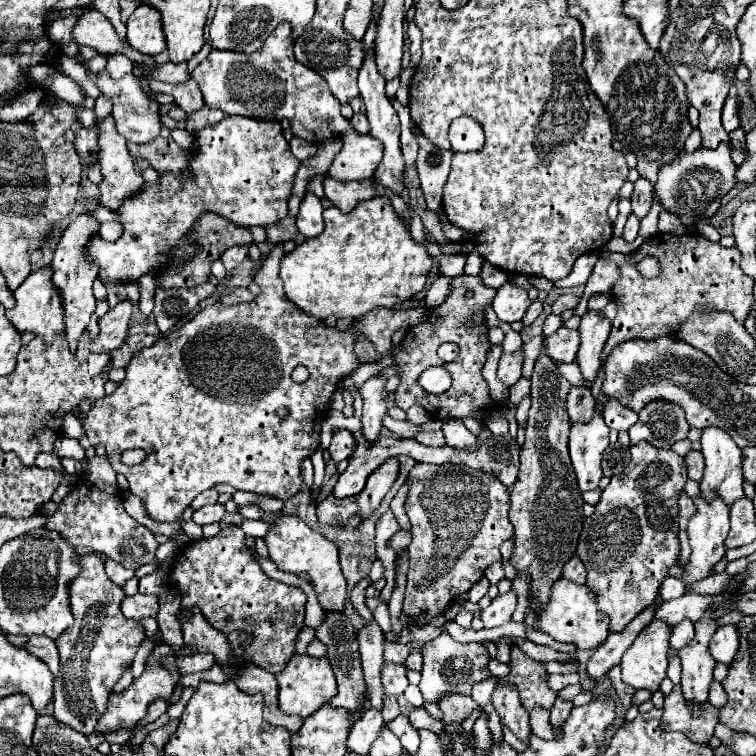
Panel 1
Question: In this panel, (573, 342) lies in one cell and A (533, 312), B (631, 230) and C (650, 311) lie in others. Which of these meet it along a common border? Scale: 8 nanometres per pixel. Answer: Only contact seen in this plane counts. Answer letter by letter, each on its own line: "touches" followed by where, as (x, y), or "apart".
A: apart
B: apart
C: apart

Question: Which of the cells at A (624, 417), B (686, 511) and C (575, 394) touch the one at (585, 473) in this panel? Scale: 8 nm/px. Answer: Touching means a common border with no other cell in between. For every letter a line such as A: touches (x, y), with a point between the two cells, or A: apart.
A: touches (605, 422)
B: apart
C: touches (583, 422)

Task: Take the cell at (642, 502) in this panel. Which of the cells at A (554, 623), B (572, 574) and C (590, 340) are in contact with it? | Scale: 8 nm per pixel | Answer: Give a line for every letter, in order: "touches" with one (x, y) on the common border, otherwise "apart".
A: touches (598, 607)
B: touches (584, 566)
C: apart

